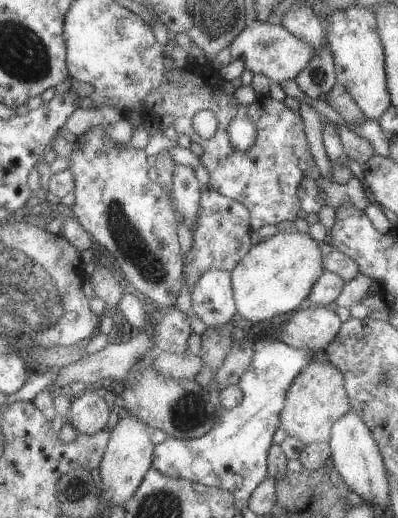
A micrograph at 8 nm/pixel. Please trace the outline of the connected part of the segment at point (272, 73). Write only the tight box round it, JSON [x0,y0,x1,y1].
[229,20,314,83]

